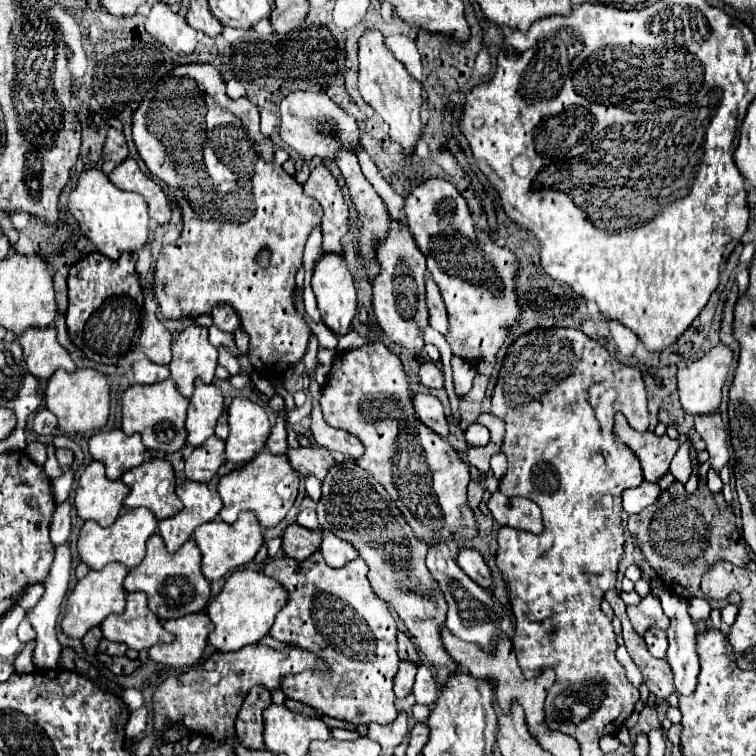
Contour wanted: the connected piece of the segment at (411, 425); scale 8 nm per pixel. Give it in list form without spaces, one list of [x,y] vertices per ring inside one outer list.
[[[373,342],[347,352],[339,352],[333,360],[329,380],[323,388],[321,408],[325,422],[329,426],[347,430],[349,434],[361,440],[365,452],[357,464],[367,472],[371,472],[371,476],[389,492],[389,496],[401,510],[403,518],[407,520],[415,536],[421,538],[421,542],[425,542],[427,546],[429,542],[451,542],[451,540],[469,542],[479,534],[475,512],[467,504],[469,470],[459,460],[455,448],[447,440],[437,438],[435,432],[425,428],[415,418],[411,408],[411,390],[407,384],[403,364],[387,346],[383,346],[381,342]]]

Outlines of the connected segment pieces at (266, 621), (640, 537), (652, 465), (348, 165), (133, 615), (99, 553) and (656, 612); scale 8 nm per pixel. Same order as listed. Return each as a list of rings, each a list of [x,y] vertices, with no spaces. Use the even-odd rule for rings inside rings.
[[[235,570],[223,590],[207,604],[207,616],[215,624],[215,630],[209,634],[209,644],[219,652],[235,652],[243,646],[257,644],[263,636],[269,634],[275,614],[285,606],[287,592],[273,578],[255,570]]]
[[[675,482],[669,490],[663,490],[661,496],[657,498],[655,504],[647,506],[645,510],[641,510],[639,514],[631,514],[627,520],[627,528],[631,532],[631,536],[637,540],[643,558],[649,562],[651,568],[657,570],[657,576],[677,594],[677,588],[685,588],[685,592],[689,592],[689,596],[701,594],[711,608],[725,608],[727,604],[739,604],[739,594],[729,594],[723,600],[713,600],[707,598],[699,584],[701,572],[697,574],[683,574],[679,578],[677,574],[677,564],[683,564],[683,570],[687,570],[687,566],[695,564],[697,556],[703,556],[701,552],[713,550],[715,552],[715,560],[727,560],[735,566],[747,566],[749,564],[749,550],[743,546],[741,542],[741,534],[737,530],[735,524],[735,514],[727,508],[727,504],[723,502],[723,494],[711,494],[707,488],[697,488],[693,494],[685,492],[685,486],[681,482]],[[677,504],[677,506],[673,506]],[[685,506],[685,510],[681,510]]]
[[[623,414],[615,416],[615,434],[617,440],[639,458],[647,482],[657,482],[669,472],[671,458],[679,450],[679,440],[671,440],[667,434],[655,436],[653,432],[635,432]]]
[[[339,148],[337,154],[335,154],[335,162],[343,174],[343,178],[347,180],[347,186],[349,186],[349,194],[355,202],[355,208],[359,212],[359,228],[361,228],[361,236],[359,236],[359,244],[361,244],[361,256],[363,260],[367,262],[367,276],[373,278],[379,274],[379,266],[375,262],[375,242],[385,238],[387,230],[389,230],[389,214],[387,214],[387,208],[383,204],[383,200],[379,198],[379,194],[373,190],[373,186],[367,182],[367,178],[363,176],[361,168],[359,168],[359,162],[357,162],[357,156],[353,152],[347,152],[345,148]]]
[[[143,592],[127,594],[127,606],[121,614],[109,614],[101,624],[103,638],[123,642],[133,650],[147,650],[155,644],[167,644],[173,634],[165,632],[161,620],[149,610]]]
[[[135,508],[135,510],[127,510],[127,512],[123,512],[117,518],[117,522],[109,528],[101,528],[93,520],[83,524],[83,528],[79,532],[79,540],[77,540],[77,552],[79,552],[79,560],[83,564],[87,564],[89,570],[101,570],[103,566],[107,566],[111,562],[119,562],[127,568],[135,568],[137,564],[141,564],[141,560],[145,556],[145,542],[155,532],[157,518],[147,508]]]
[[[645,596],[637,606],[627,606],[627,616],[639,636],[643,636],[649,628],[669,628],[669,618],[661,610],[661,602],[655,596]]]

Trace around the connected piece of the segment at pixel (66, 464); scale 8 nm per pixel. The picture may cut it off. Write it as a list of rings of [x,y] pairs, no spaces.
[[[57,448],[55,456],[57,456],[57,462],[59,462],[59,466],[61,466],[63,472],[71,468],[71,464],[73,464],[73,452],[69,448]]]

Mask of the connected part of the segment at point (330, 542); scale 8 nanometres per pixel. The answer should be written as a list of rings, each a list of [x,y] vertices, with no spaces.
[[[325,534],[323,544],[321,544],[321,554],[323,554],[325,562],[333,568],[341,568],[359,556],[357,550],[353,550],[353,546],[349,546],[349,542],[337,538],[335,534]]]

